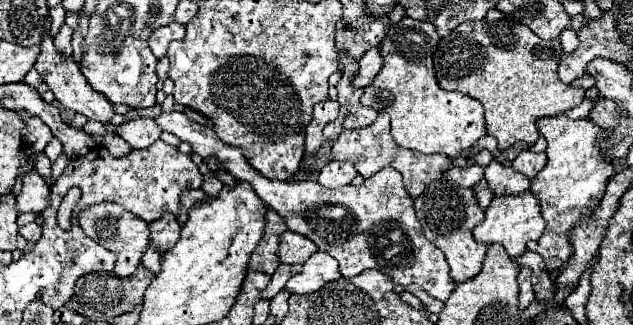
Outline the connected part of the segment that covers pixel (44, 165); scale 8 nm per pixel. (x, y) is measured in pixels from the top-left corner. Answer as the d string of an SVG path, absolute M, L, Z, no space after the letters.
M39 152L39 154L35 156L35 170L39 172L39 176L41 176L49 186L55 184L55 180L51 178L51 162L49 162L49 158L45 156L45 152Z

